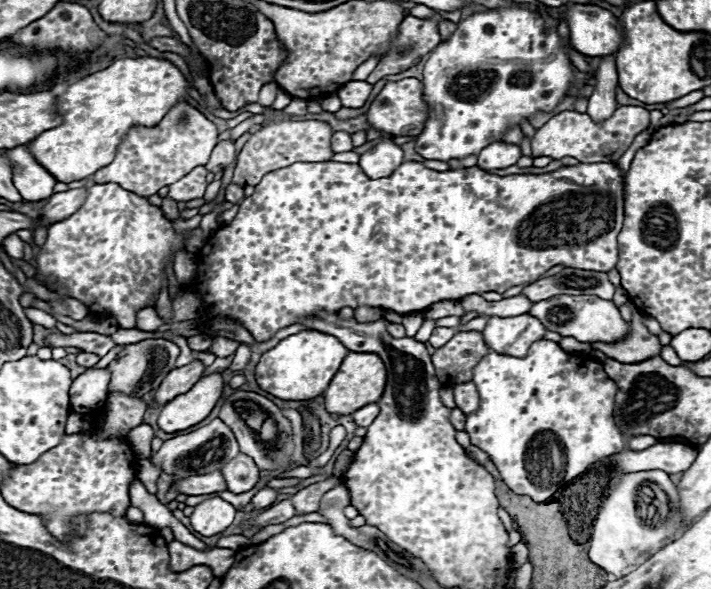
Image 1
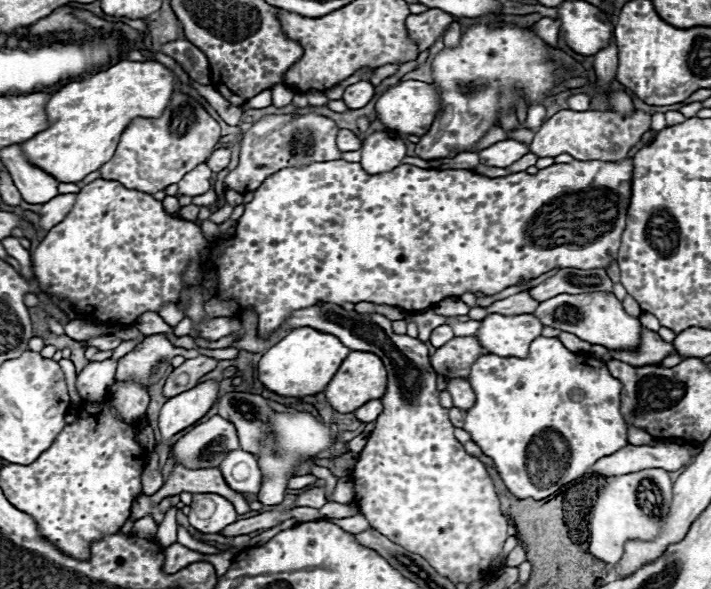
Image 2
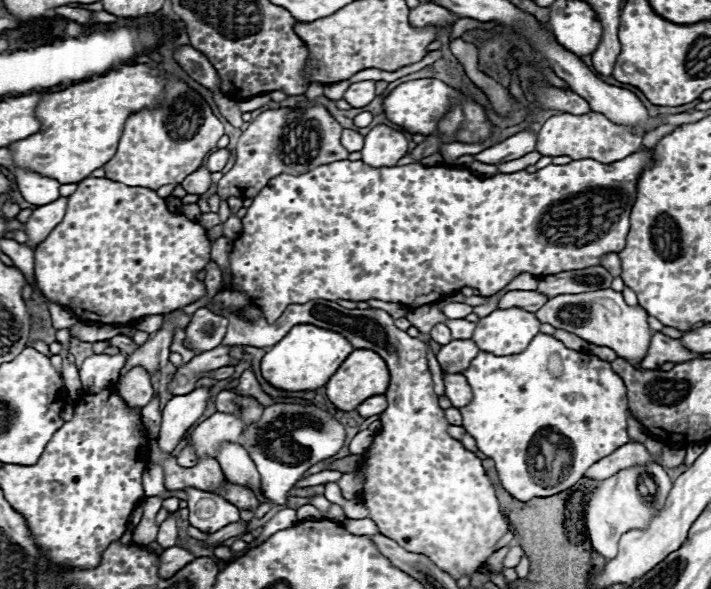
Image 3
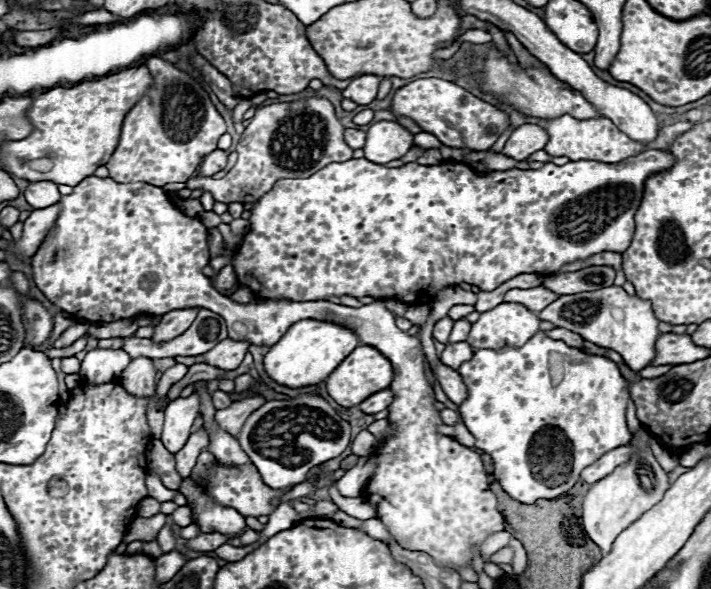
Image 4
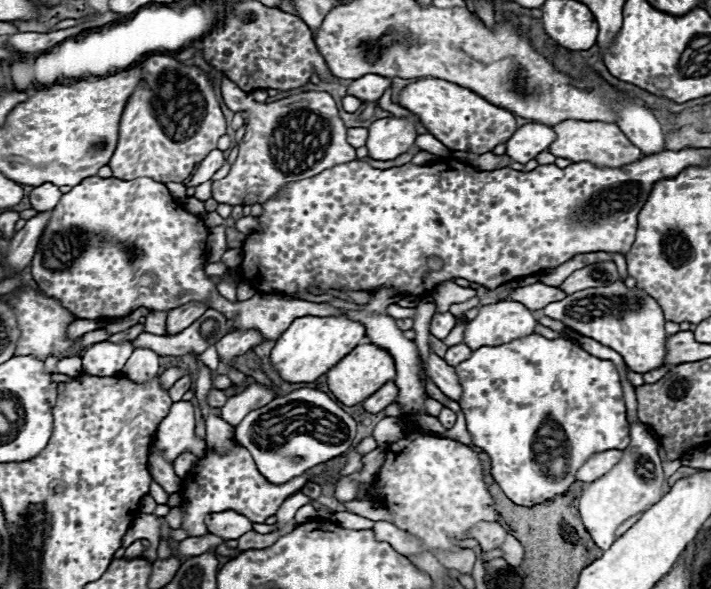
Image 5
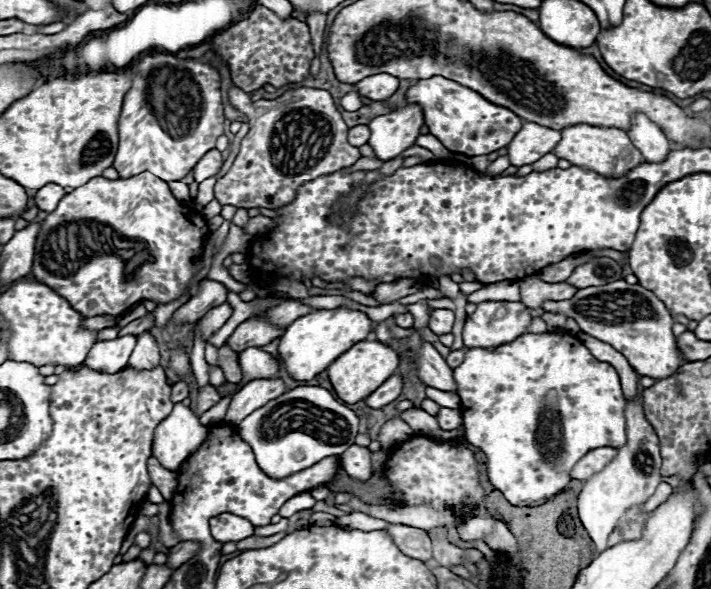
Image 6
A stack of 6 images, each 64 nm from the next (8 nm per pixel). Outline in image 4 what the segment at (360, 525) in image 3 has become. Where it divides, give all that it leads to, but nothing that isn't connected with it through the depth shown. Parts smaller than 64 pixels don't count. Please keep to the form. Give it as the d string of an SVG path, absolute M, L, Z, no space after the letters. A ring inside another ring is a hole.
M372 518L372 520L366 520L358 530L364 530L364 532L368 532L372 538L376 538L376 540L386 540L386 542L396 542L394 540L394 536L390 534L390 530L378 520L378 518Z

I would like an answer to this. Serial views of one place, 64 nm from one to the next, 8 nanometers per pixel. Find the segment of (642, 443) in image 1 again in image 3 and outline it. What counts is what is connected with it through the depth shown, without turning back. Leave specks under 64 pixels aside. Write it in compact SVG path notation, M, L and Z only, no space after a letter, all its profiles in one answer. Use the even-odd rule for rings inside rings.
M628 416L628 434L630 434L630 438L636 440L636 442L644 442L644 440L648 438L646 430L642 428L642 424L640 424L634 416Z

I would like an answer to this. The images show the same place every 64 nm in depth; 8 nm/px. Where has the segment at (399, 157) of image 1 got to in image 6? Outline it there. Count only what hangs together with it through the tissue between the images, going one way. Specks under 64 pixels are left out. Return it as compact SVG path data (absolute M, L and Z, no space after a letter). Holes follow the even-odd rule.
M404 104L402 108L376 116L370 126L370 146L380 160L392 160L402 150L414 146L420 128L424 124L424 112L420 104Z

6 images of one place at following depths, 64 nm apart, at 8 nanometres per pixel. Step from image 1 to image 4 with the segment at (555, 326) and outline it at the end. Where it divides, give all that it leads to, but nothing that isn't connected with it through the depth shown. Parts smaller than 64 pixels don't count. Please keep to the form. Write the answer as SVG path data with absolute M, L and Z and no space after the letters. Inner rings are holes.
M608 286L594 292L560 296L540 312L540 320L548 320L558 326L554 330L546 330L546 336L568 342L562 336L562 332L572 330L580 334L584 340L590 340L602 348L610 348L618 352L634 372L640 372L642 368L652 364L652 360L656 358L656 340L662 334L658 330L660 320L656 318L652 304L648 300L638 298L636 294L628 296L622 286Z

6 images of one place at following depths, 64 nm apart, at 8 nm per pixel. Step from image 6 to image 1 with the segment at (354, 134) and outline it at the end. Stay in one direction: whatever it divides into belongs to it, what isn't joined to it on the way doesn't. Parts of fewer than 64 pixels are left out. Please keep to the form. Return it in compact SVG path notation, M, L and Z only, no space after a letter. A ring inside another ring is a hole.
M336 132L332 136L332 150L334 152L350 152L350 150L354 150L350 134L348 132Z

